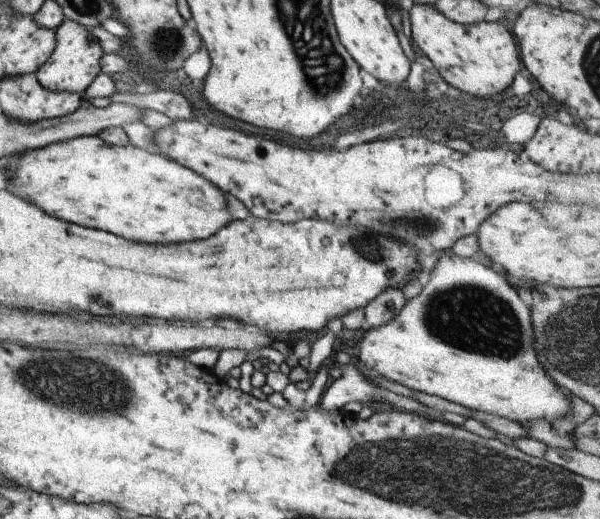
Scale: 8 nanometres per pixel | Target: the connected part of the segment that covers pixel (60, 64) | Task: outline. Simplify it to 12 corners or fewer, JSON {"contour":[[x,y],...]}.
{"contour":[[65,18],[34,73],[41,87],[83,95],[101,72],[97,37]]}

